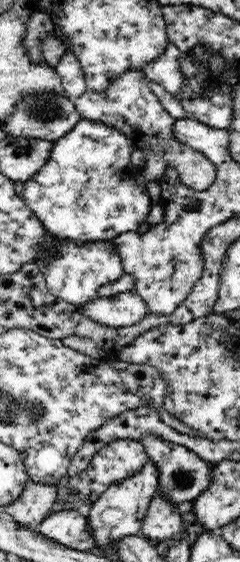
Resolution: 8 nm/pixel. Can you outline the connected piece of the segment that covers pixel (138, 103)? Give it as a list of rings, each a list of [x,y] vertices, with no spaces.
[[[128,70],[127,73],[120,74],[106,91],[80,95],[73,99],[73,104],[82,119],[99,120],[123,132],[135,144],[136,149],[145,152],[145,163],[141,168],[145,182],[158,182],[166,175],[167,167],[171,167],[177,171],[182,184],[188,188],[205,191],[214,184],[216,170],[213,163],[202,153],[176,140],[176,120],[164,110],[158,96],[151,92],[148,80],[141,70]]]

